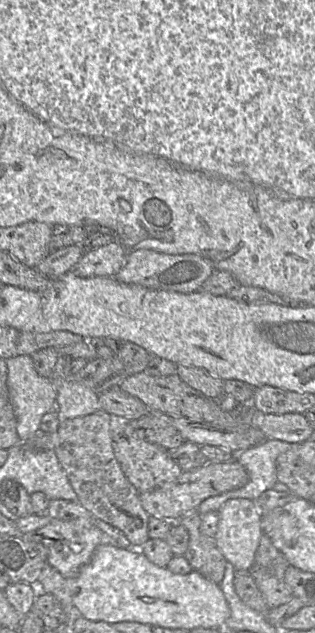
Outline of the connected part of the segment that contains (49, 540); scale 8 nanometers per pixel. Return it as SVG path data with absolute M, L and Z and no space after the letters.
M51 520L35 532L24 534L24 539L43 544L48 551L47 564L65 578L76 576L100 545L115 545L110 536L88 520Z

